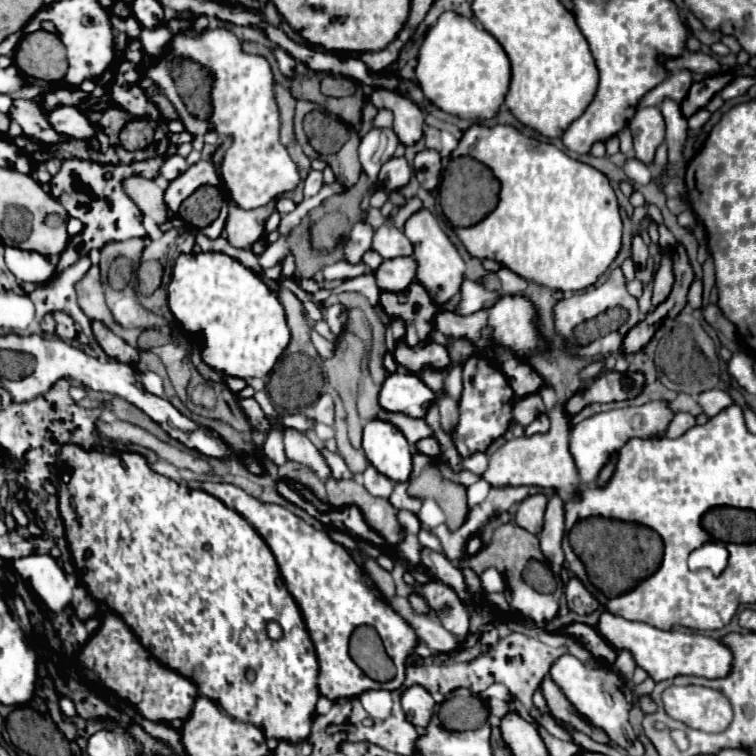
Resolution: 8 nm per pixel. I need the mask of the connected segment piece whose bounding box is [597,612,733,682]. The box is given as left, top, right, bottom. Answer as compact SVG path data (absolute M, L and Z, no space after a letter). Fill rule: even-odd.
M603 612L597 626L599 634L617 650L631 650L635 656L637 666L641 666L655 682L669 680L675 676L703 676L703 678L725 678L733 668L733 652L721 640L701 636L701 634L687 634L679 630L659 630L645 622L631 622L611 612ZM683 646L691 650L685 654Z

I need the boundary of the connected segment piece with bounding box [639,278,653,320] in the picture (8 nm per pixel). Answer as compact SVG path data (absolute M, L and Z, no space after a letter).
M653 278L649 280L649 284L645 286L645 290L643 290L643 294L641 294L641 298L639 298L639 308L641 308L641 320L647 316L647 312L651 312L653 310L653 306L651 306L651 292L653 292Z

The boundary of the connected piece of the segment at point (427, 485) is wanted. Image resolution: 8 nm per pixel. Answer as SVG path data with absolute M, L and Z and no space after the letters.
M437 464L425 466L419 476L409 480L409 494L417 498L435 498L447 516L449 528L457 528L467 518L465 486L443 478Z

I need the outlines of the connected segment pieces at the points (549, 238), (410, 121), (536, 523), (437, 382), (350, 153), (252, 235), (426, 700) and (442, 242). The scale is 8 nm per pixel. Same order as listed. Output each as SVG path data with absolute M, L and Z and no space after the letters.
M473 124L461 138L459 146L451 154L473 156L487 164L501 182L501 194L497 208L479 224L469 228L455 228L455 234L465 244L467 252L475 258L491 258L507 266L521 278L553 288L553 290L585 290L593 286L601 274L611 266L621 250L623 220L617 204L617 196L603 172L583 162L569 158L565 152L549 142L529 138L513 126L481 126Z
M377 88L377 90L373 90L369 100L375 104L375 108L389 108L393 112L393 116L395 116L393 130L405 146L411 146L421 140L423 126L425 126L423 112L407 96L395 92L395 90Z
M535 494L525 498L525 502L519 504L517 514L515 514L515 522L529 530L531 534L539 534L545 522L545 506L547 506L547 496L545 494Z
M425 368L419 376L421 376L421 380L423 380L437 396L443 394L443 390L445 390L445 384L443 384L443 372L433 370L433 368Z
M353 130L353 140L349 140L337 154L325 156L325 162L333 168L337 180L347 188L351 188L361 176L361 162L357 156L357 148L359 148L359 134Z
M273 202L255 208L255 210L243 210L237 204L229 204L229 218L225 222L227 240L235 248L251 248L263 234L265 234L265 222L273 212Z
M421 686L407 688L401 696L401 704L407 714L407 720L413 726L419 726L419 728L429 726L429 718L433 716L435 700L431 698L431 694L425 688L421 688Z
M427 208L417 210L405 222L403 232L405 232L405 236L411 240L411 244L415 248L413 258L419 264L419 268L417 268L417 282L427 288L429 296L433 298L433 302L447 304L455 294L459 294L459 288L461 288L461 282L463 282L463 272L465 272L465 262L459 256L457 248L453 246L453 242L441 230L437 218Z

